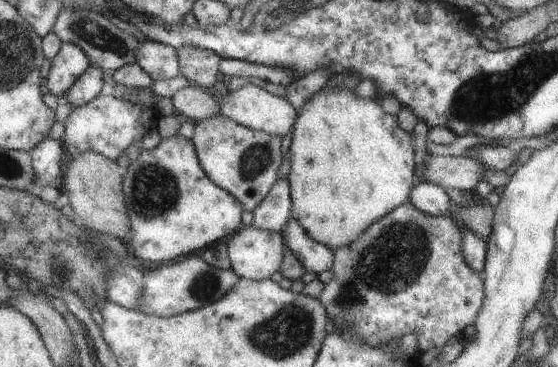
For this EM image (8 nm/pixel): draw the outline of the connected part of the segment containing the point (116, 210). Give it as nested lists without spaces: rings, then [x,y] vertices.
[[[85,151],[79,157],[71,157],[67,161],[58,186],[62,193],[66,193],[69,205],[81,219],[83,227],[125,243],[129,239],[129,221],[123,203],[122,175],[115,161],[109,161],[107,157],[101,157],[93,151]]]

